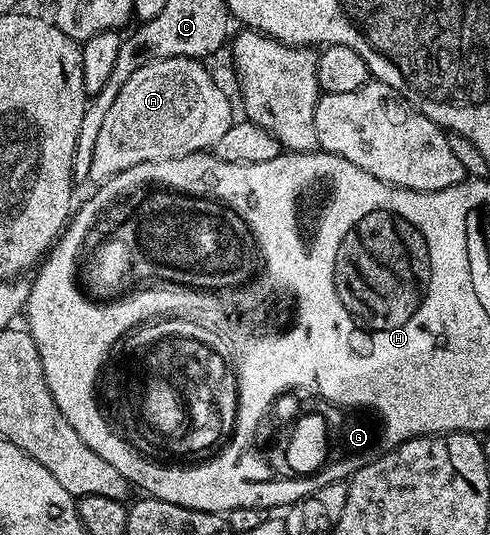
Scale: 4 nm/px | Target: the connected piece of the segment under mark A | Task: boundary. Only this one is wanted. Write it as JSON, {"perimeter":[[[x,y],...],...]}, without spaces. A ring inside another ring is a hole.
{"perimeter":[[[168,57],[167,60],[145,64],[131,74],[127,83],[120,88],[110,111],[103,116],[102,127],[95,140],[95,151],[92,152],[89,169],[91,182],[100,184],[136,164],[202,153],[219,142],[220,137],[233,125],[235,115],[228,96],[204,66],[200,59]]]}

